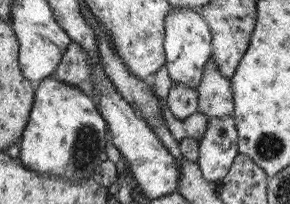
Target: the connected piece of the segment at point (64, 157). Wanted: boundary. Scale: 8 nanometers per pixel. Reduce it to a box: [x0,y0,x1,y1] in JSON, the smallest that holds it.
[18,75,107,180]

